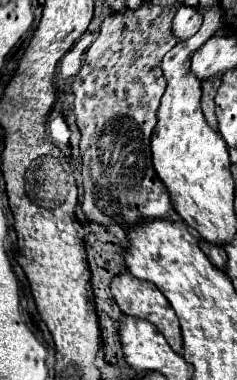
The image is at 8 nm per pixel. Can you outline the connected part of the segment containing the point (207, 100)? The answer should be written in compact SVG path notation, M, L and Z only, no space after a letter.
M214 76L210 80L204 80L202 82L202 112L204 112L204 118L206 122L216 128L216 114L214 114L214 96L216 96L216 90L220 86L220 76Z

